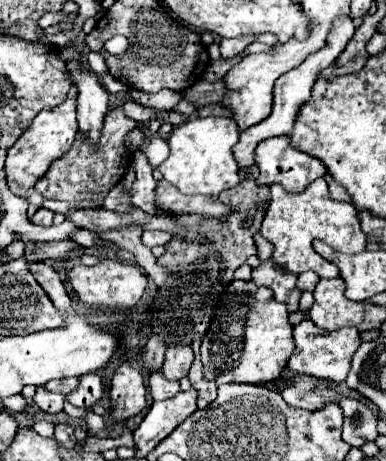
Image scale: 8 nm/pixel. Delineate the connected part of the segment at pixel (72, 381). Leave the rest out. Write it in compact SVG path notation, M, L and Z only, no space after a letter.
M71 376L71 378L65 378L65 380L51 380L47 390L61 392L61 394L69 396L69 392L73 392L73 388L77 386L77 382L79 382L79 378L77 378L77 376Z

